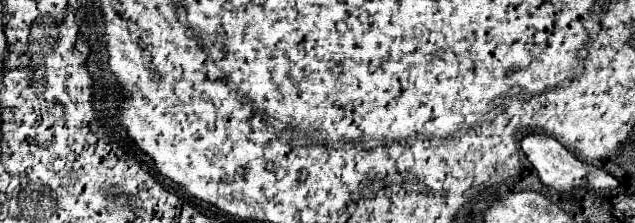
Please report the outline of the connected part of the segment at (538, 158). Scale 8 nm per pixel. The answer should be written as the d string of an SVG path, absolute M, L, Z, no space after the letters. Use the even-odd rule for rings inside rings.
M529 134L529 136L525 136L525 138L521 140L521 150L525 152L525 156L527 156L527 160L531 162L531 166L537 170L541 182L547 184L547 186L553 186L553 188L559 190L561 194L563 194L563 192L565 192L565 194L573 194L573 190L575 190L577 186L587 186L587 184L589 184L589 188L595 188L595 190L601 190L601 188L613 190L613 188L619 186L619 182L617 182L609 172L599 170L599 168L595 168L593 164L581 162L581 160L575 158L561 142L557 142L555 138L547 136L547 134Z

